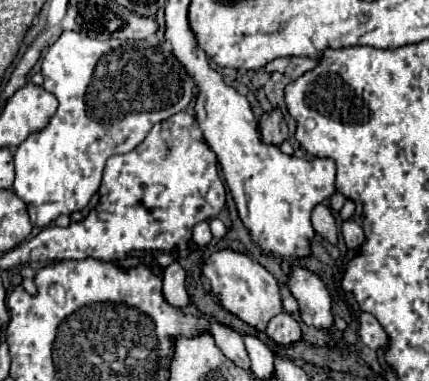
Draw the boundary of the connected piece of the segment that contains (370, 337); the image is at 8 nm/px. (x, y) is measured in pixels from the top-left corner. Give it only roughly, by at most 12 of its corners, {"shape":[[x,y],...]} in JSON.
{"shape":[[370,313],[360,315],[360,339],[370,349],[388,345],[388,335]]}

